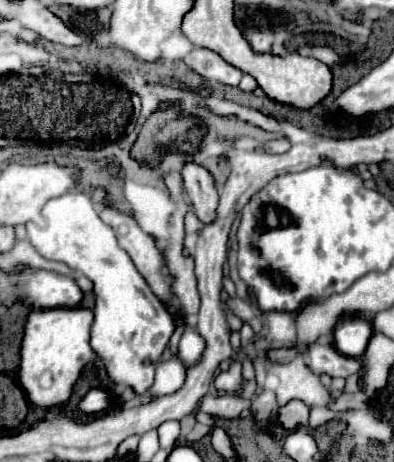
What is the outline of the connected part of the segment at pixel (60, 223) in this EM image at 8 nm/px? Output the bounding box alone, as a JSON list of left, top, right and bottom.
[27,191,175,395]

